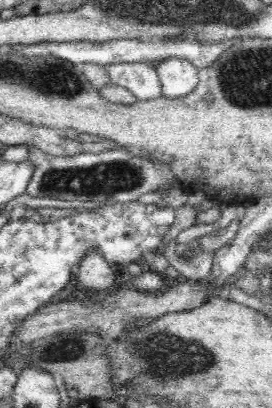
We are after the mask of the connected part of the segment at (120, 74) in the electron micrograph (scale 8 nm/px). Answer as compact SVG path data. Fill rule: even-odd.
M119 62L105 66L113 84L126 87L139 102L163 96L162 83L154 64Z

